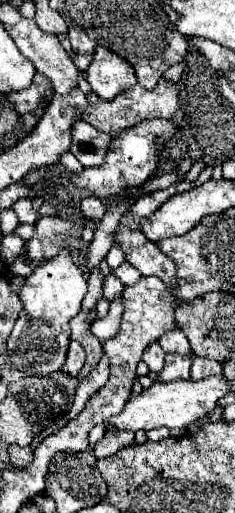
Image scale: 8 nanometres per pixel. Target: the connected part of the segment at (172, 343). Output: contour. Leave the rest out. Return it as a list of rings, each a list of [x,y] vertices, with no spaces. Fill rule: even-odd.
[[[178,328],[172,332],[166,332],[160,336],[160,346],[166,354],[180,354],[180,356],[188,356],[192,354],[190,346],[188,346],[188,338],[184,336],[184,332],[180,332]]]

